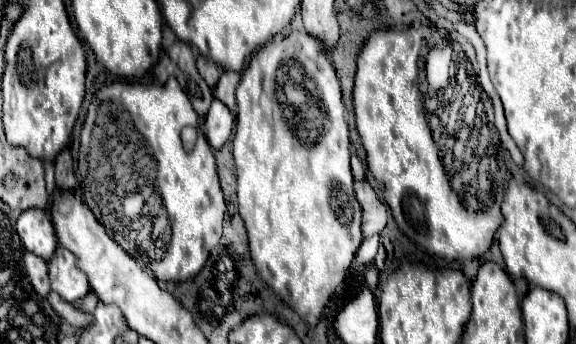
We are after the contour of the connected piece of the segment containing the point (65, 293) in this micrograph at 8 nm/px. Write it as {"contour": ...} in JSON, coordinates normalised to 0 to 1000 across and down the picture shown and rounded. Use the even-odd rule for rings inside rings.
{"contour":[[[101,718],[94,747],[83,759],[83,782],[87,782],[87,828],[111,875],[128,881],[156,852],[153,805],[135,776],[132,747],[118,724]]]}

